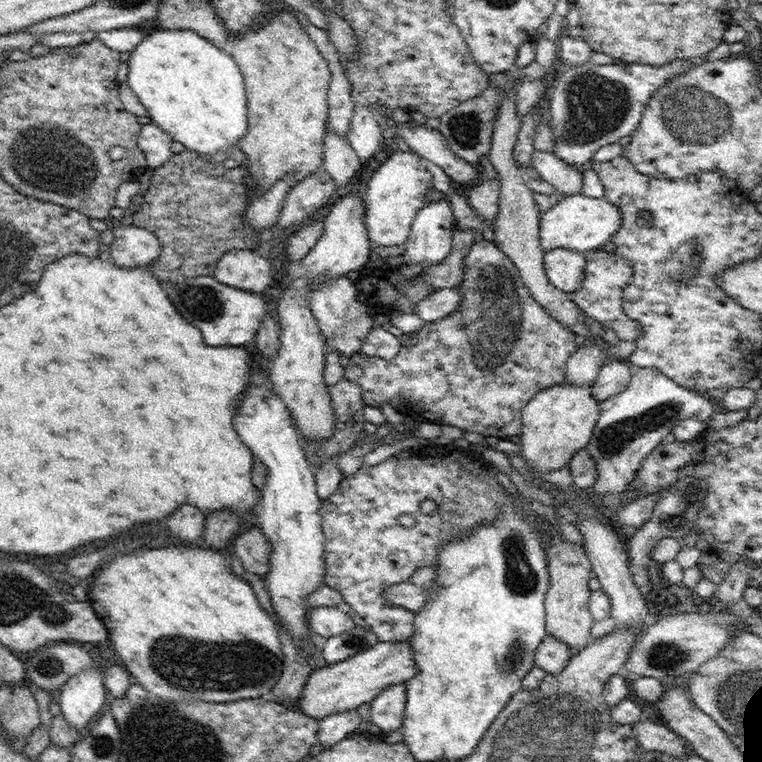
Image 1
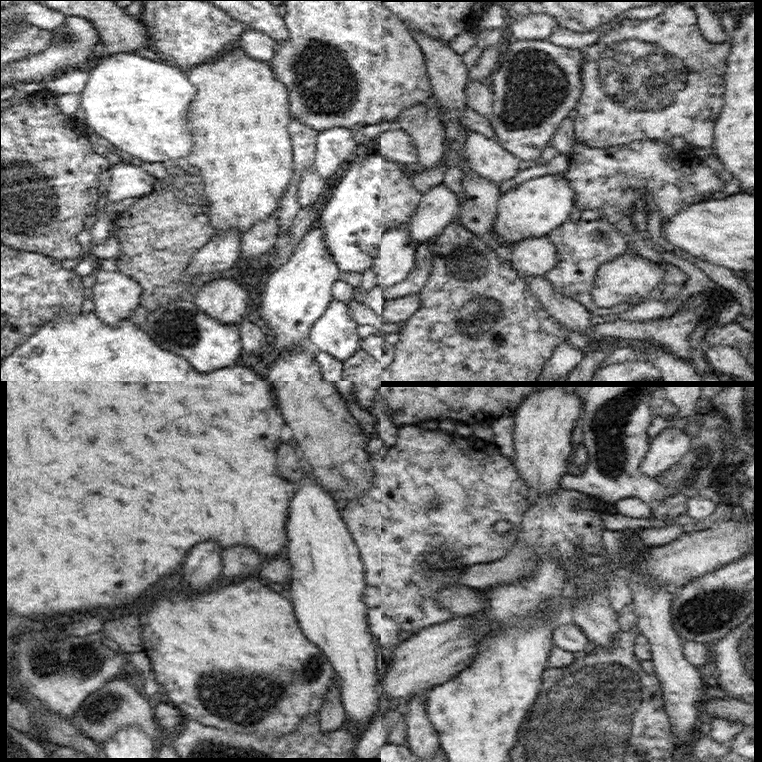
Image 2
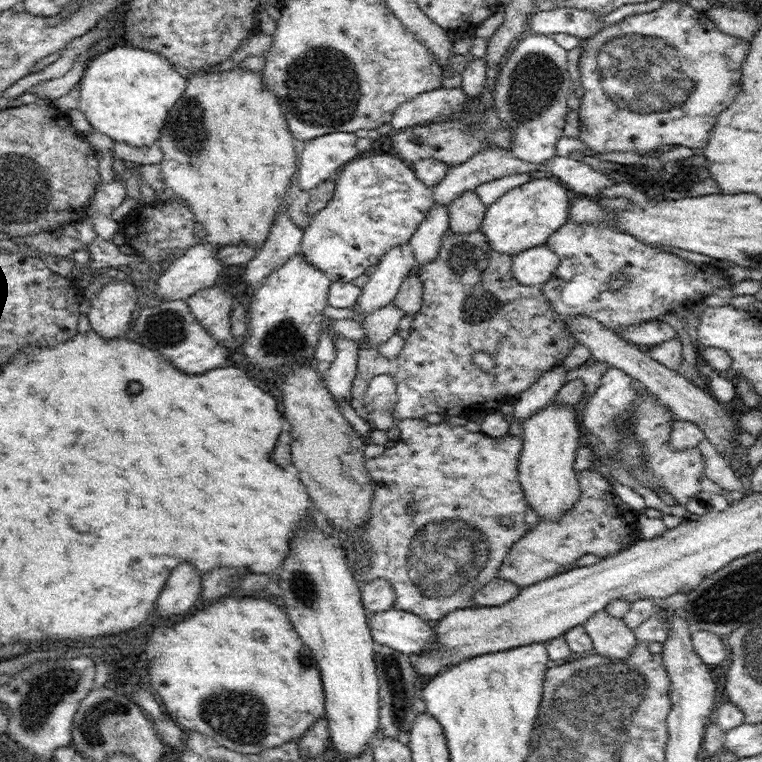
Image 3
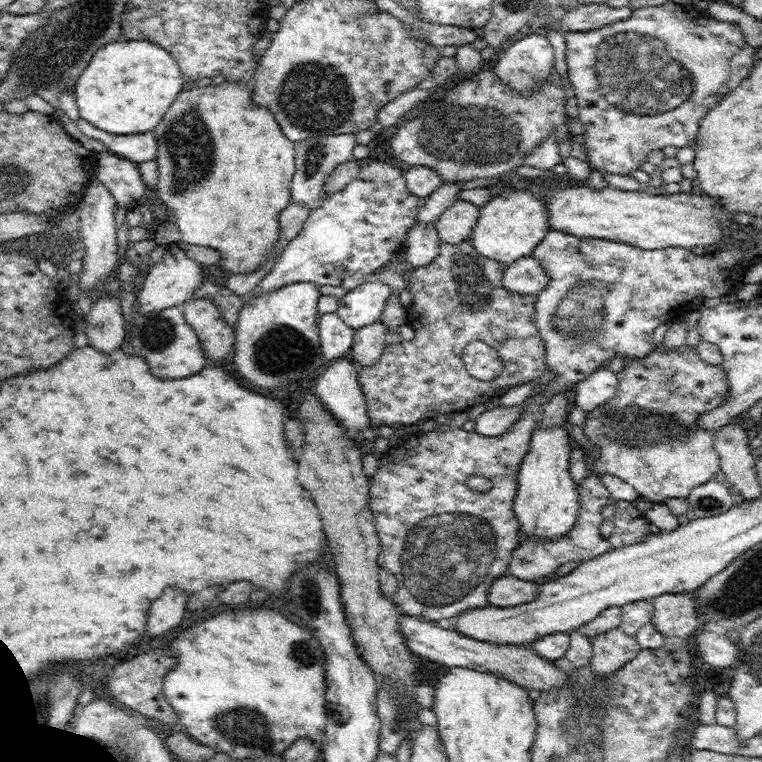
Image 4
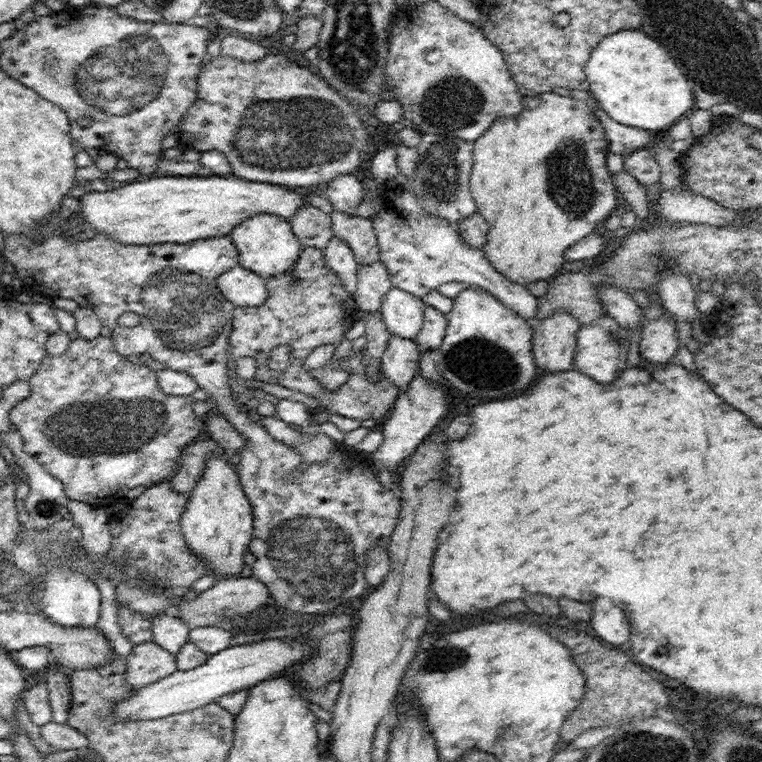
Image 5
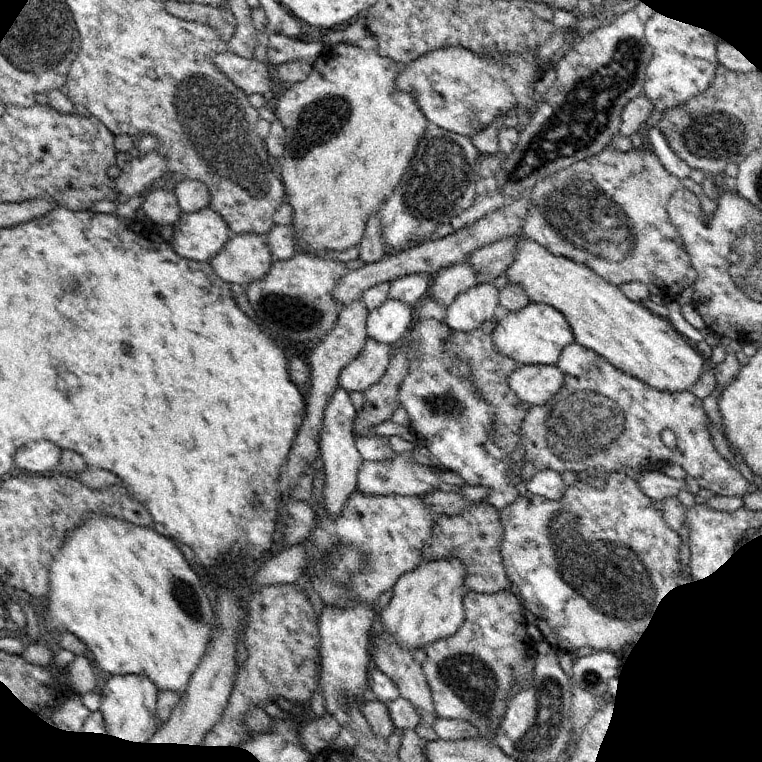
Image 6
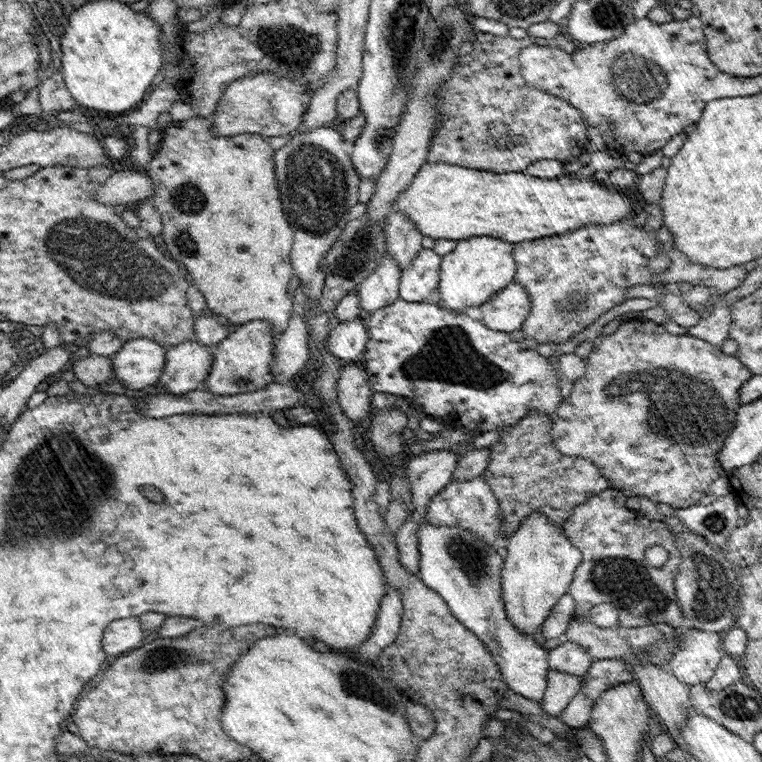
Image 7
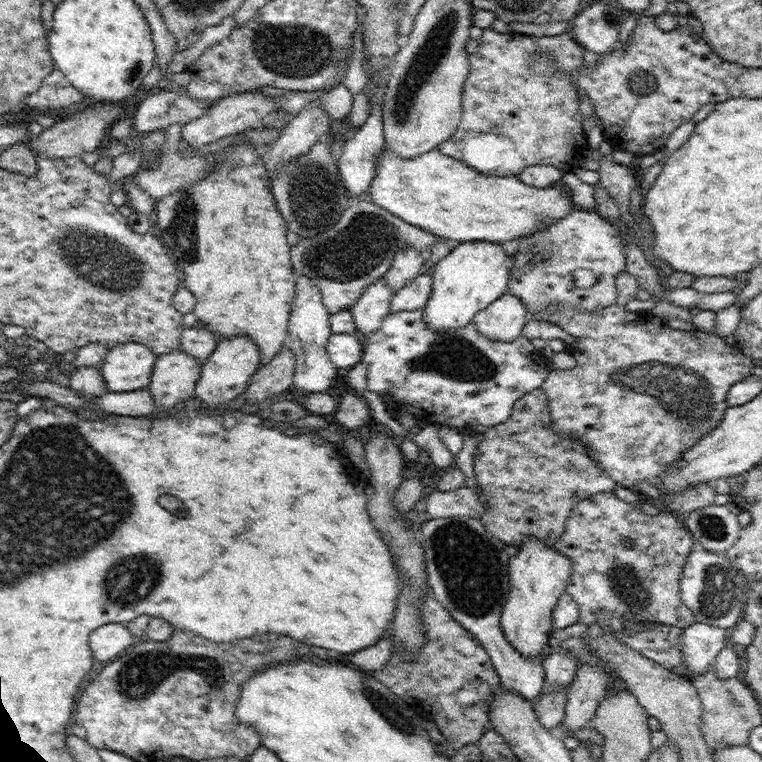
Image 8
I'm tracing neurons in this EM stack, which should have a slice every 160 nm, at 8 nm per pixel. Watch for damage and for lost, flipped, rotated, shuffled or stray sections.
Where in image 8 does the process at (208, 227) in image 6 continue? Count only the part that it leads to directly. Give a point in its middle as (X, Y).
(128, 368)

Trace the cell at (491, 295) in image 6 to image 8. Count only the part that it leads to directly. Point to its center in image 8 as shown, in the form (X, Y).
(413, 297)

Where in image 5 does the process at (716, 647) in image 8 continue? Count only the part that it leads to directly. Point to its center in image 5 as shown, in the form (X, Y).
(58, 691)

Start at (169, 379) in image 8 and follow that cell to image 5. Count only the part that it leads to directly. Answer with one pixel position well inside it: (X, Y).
(553, 345)

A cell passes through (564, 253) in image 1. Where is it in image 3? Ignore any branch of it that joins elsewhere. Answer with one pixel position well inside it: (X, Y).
(533, 268)

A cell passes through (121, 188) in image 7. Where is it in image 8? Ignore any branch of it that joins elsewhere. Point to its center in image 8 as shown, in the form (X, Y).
(175, 173)

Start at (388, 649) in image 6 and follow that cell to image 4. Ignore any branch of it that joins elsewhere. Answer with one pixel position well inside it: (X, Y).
(507, 591)

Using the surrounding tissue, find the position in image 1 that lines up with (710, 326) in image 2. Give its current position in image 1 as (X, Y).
(723, 371)

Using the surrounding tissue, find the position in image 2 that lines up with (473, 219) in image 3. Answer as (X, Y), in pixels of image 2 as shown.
(465, 221)

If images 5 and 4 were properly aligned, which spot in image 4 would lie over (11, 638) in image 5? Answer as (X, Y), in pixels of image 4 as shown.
(750, 638)

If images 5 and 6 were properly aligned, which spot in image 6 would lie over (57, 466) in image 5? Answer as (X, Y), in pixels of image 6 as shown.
(605, 629)

